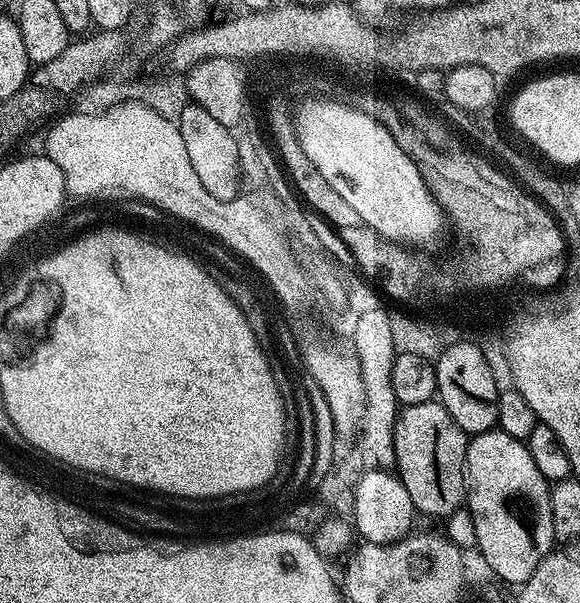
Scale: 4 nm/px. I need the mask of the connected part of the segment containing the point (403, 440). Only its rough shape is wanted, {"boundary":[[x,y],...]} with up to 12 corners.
{"boundary":[[430,400],[398,413],[399,481],[416,513],[467,494],[468,433]]}

